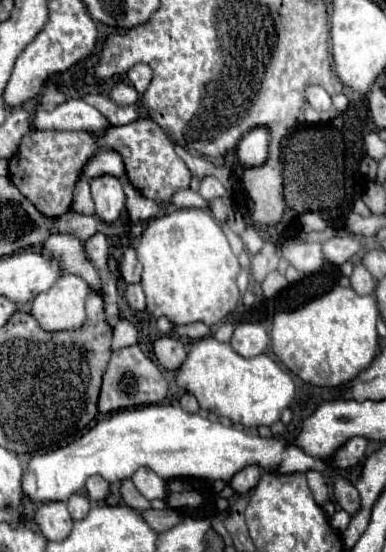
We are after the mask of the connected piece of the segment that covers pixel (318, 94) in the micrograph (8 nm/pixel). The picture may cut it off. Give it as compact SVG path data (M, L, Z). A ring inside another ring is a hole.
M309 85L305 89L305 99L315 111L327 111L331 107L329 93L323 87L317 87L317 85Z

